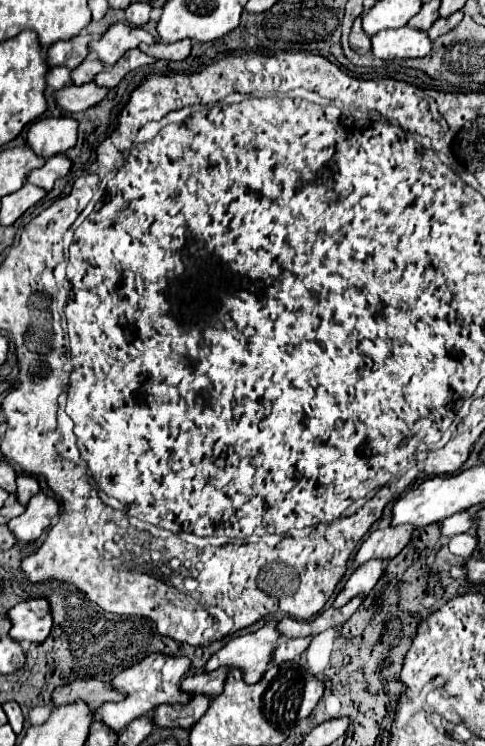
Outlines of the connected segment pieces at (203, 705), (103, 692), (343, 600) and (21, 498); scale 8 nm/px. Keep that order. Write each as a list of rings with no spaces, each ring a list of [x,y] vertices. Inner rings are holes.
[[[193,696],[187,706],[159,706],[153,712],[157,728],[185,728],[189,730],[209,708],[207,696]]]
[[[95,678],[91,680],[77,680],[67,686],[59,686],[53,694],[53,708],[63,706],[63,704],[73,704],[73,702],[85,702],[89,708],[99,708],[105,702],[119,702],[123,694],[115,694],[115,690],[109,688],[109,684],[103,684]]]
[[[371,560],[371,562],[363,564],[363,566],[359,566],[359,568],[351,574],[349,582],[345,584],[345,588],[337,594],[333,606],[339,608],[339,606],[347,604],[353,596],[371,592],[371,588],[377,584],[377,580],[379,580],[381,574],[383,574],[383,562],[381,562],[381,560]]]
[[[25,474],[25,476],[17,476],[17,492],[15,492],[15,498],[19,504],[27,504],[31,496],[35,496],[39,492],[39,484],[33,476]]]

